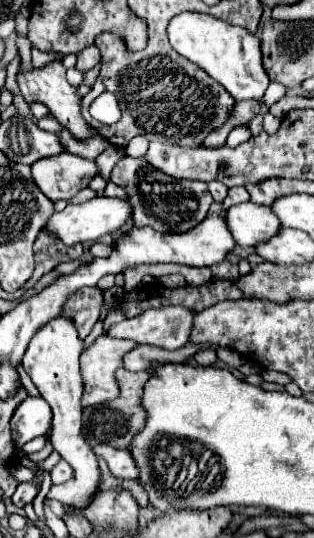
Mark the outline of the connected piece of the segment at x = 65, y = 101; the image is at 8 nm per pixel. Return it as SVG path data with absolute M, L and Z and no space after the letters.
M48 62L44 66L30 66L28 70L18 70L16 80L24 100L46 104L46 108L62 122L64 128L70 130L74 138L86 140L92 136L92 132L88 132L88 124L80 116L80 96L76 94L76 88L66 82L66 68L62 66L62 62Z

